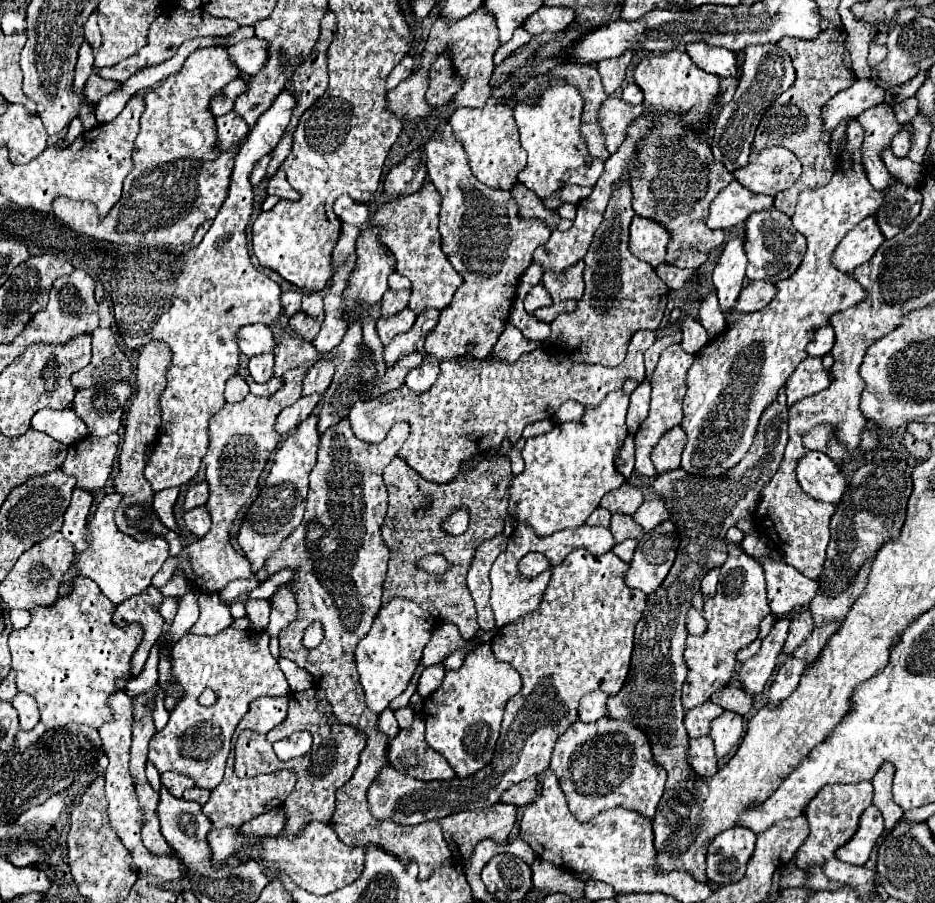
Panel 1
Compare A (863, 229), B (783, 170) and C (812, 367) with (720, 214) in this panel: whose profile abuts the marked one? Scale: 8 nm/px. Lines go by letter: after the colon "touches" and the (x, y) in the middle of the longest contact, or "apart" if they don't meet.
A: apart
B: touches (751, 191)
C: apart

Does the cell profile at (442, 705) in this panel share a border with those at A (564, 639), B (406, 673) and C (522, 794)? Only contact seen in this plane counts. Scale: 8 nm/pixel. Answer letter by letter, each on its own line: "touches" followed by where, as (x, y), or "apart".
A: touches (503, 711)
B: apart
C: apart

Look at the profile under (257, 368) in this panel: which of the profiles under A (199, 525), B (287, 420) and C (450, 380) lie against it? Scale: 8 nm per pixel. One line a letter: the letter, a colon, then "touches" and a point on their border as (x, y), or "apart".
A: apart
B: apart
C: apart

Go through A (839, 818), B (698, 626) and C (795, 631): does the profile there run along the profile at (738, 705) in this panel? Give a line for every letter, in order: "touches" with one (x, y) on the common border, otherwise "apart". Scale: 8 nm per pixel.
A: apart
B: apart
C: apart

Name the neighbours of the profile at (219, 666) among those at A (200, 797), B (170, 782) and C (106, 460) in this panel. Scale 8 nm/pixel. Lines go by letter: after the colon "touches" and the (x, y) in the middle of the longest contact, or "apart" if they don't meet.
A: touches (203, 788)
B: touches (181, 774)
C: apart

